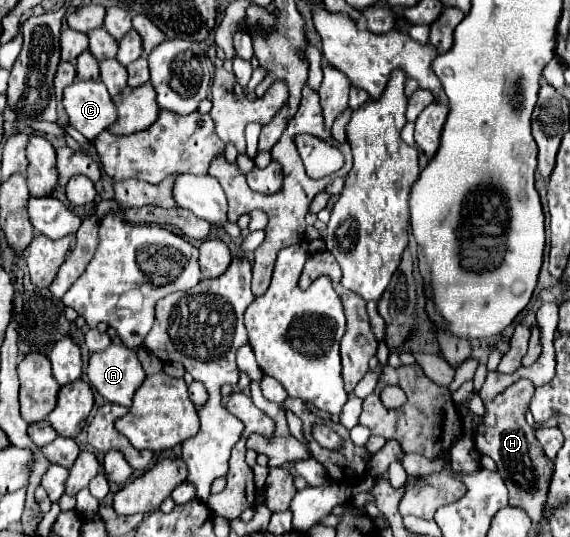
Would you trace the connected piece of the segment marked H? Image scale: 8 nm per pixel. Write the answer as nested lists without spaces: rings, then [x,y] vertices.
[[[521,379],[493,399],[483,401],[485,415],[475,429],[475,449],[481,455],[489,455],[497,463],[497,471],[505,479],[505,485],[509,489],[509,505],[523,507],[531,521],[537,521],[537,517],[541,517],[541,505],[545,503],[545,491],[553,473],[553,461],[545,457],[535,431],[525,419],[533,389],[535,387],[531,381]]]

